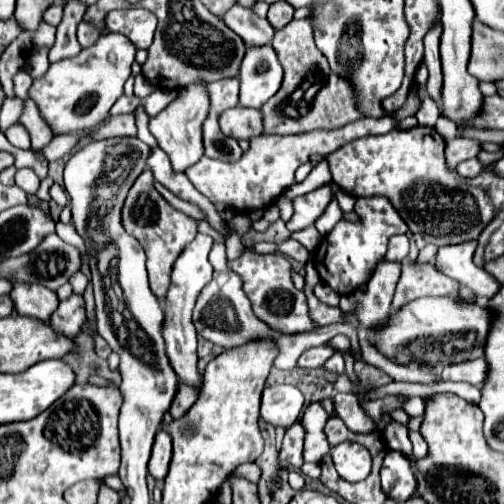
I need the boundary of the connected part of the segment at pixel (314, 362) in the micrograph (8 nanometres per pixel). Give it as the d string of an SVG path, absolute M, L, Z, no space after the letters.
M319 346L319 348L311 348L311 350L305 350L299 360L297 360L297 366L299 368L321 368L325 364L327 358L331 358L333 350L327 348L327 346Z

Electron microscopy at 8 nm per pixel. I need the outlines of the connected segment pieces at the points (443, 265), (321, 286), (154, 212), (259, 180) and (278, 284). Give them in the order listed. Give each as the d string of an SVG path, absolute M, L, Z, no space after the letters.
M463 242L455 246L443 246L437 250L433 264L441 270L441 274L457 280L461 286L475 290L481 300L493 298L499 290L499 284L491 274L473 264L473 252L477 242Z
M319 282L319 284L313 288L313 294L315 294L323 304L339 306L339 294L337 294L337 292L333 292L325 282Z
M143 170L143 174L131 186L121 210L121 222L127 234L137 238L147 254L147 272L149 272L149 284L153 294L159 300L165 298L171 286L171 266L175 264L175 258L179 258L183 248L195 238L197 222L187 214L177 212L173 206L165 202L165 198L153 186L151 170Z
M363 118L339 130L313 130L307 134L291 134L291 136L263 134L249 140L249 150L243 152L239 162L223 162L203 156L185 174L193 182L193 186L201 194L205 194L213 204L225 204L237 212L265 210L269 204L273 204L279 198L281 192L285 192L293 184L295 170L309 160L309 154L327 156L355 138L363 138L367 134L387 134L397 126L399 120L395 118Z
M245 248L245 252L239 258L229 260L227 266L243 278L243 290L253 304L253 312L267 326L281 334L299 334L317 328L309 316L305 294L293 286L293 266L283 254L257 254Z

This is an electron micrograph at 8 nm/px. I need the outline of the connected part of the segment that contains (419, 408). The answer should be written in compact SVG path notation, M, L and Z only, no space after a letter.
M409 396L409 398L403 402L403 410L405 410L409 416L423 416L425 403L421 397Z

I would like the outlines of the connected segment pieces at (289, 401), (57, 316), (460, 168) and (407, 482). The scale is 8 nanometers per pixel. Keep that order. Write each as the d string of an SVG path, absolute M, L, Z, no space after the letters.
M269 386L263 390L261 416L273 426L289 428L299 420L305 398L295 386Z
M71 294L71 298L67 298L59 304L59 308L53 312L49 322L55 328L55 332L73 336L73 334L81 332L85 318L87 318L85 316L85 298L79 294Z
M472 158L461 162L457 166L457 172L464 178L473 178L477 176L482 170L482 164L478 158Z
M387 450L381 466L381 486L393 500L407 500L415 494L415 474L411 460L399 450Z

